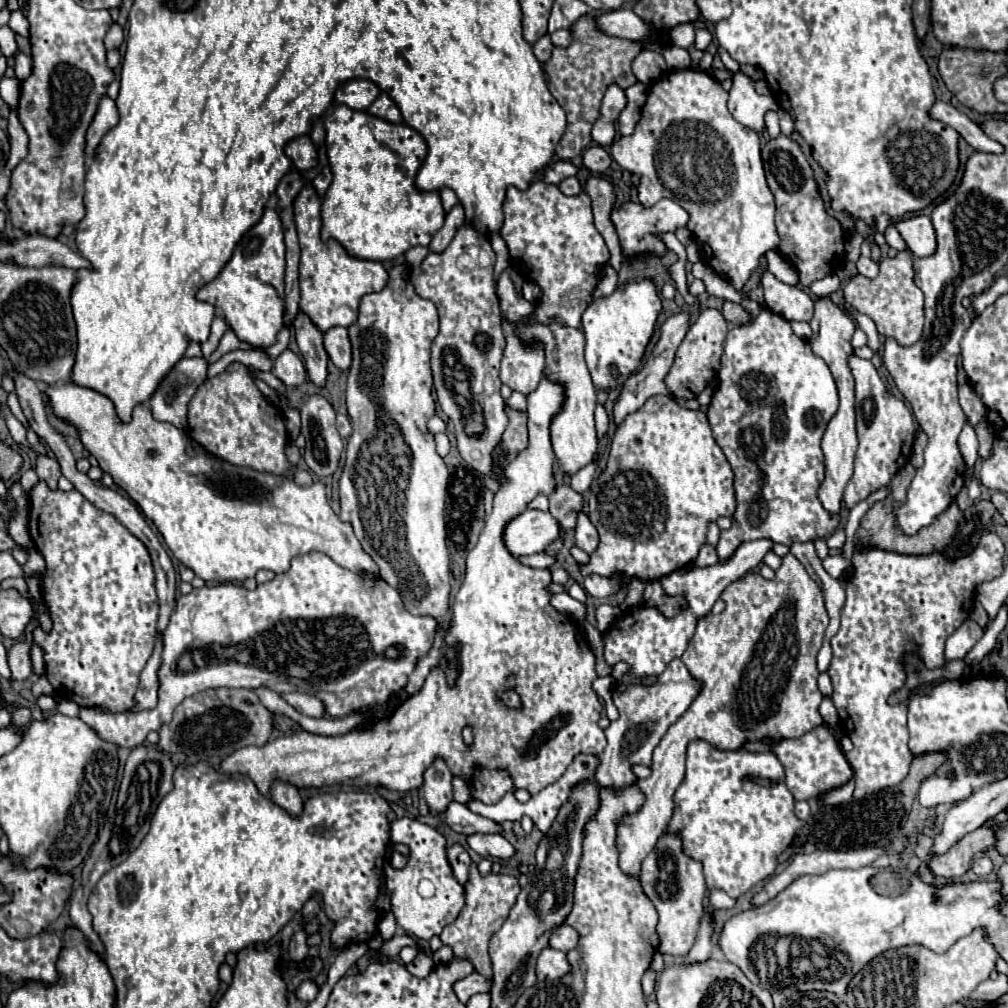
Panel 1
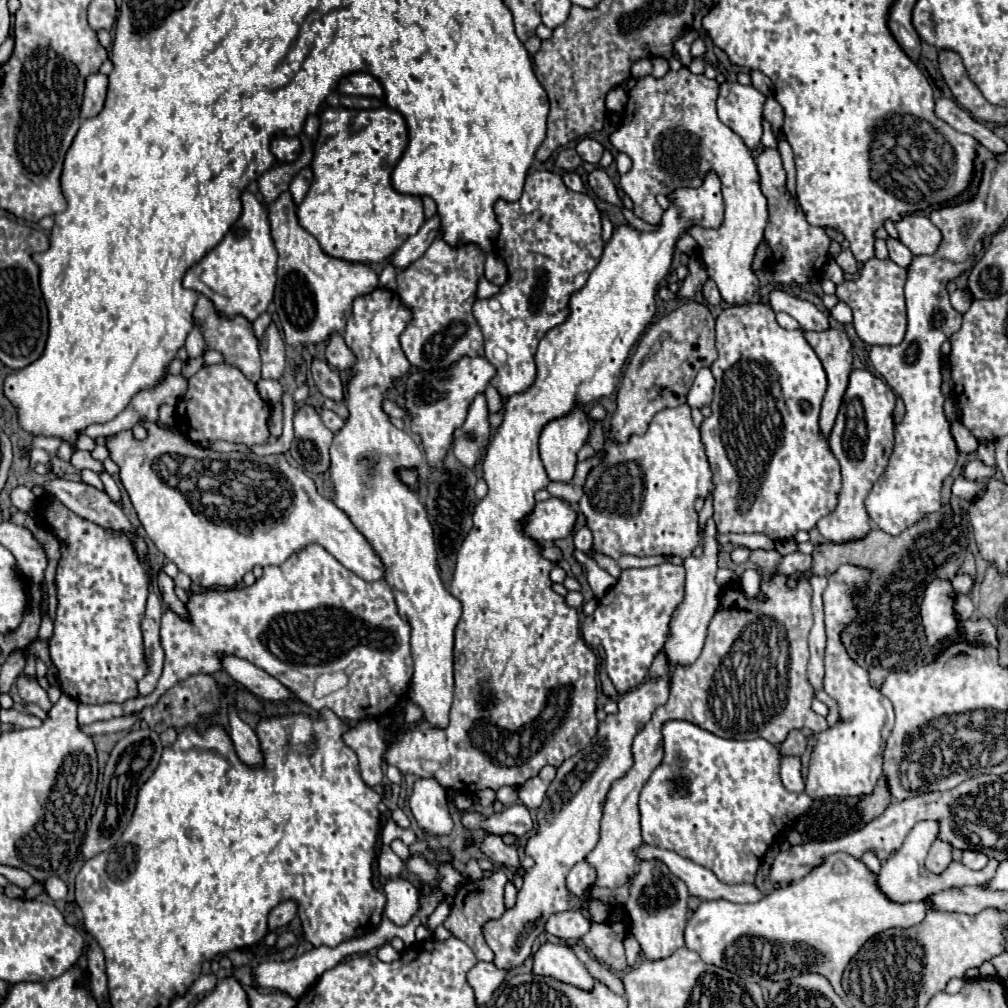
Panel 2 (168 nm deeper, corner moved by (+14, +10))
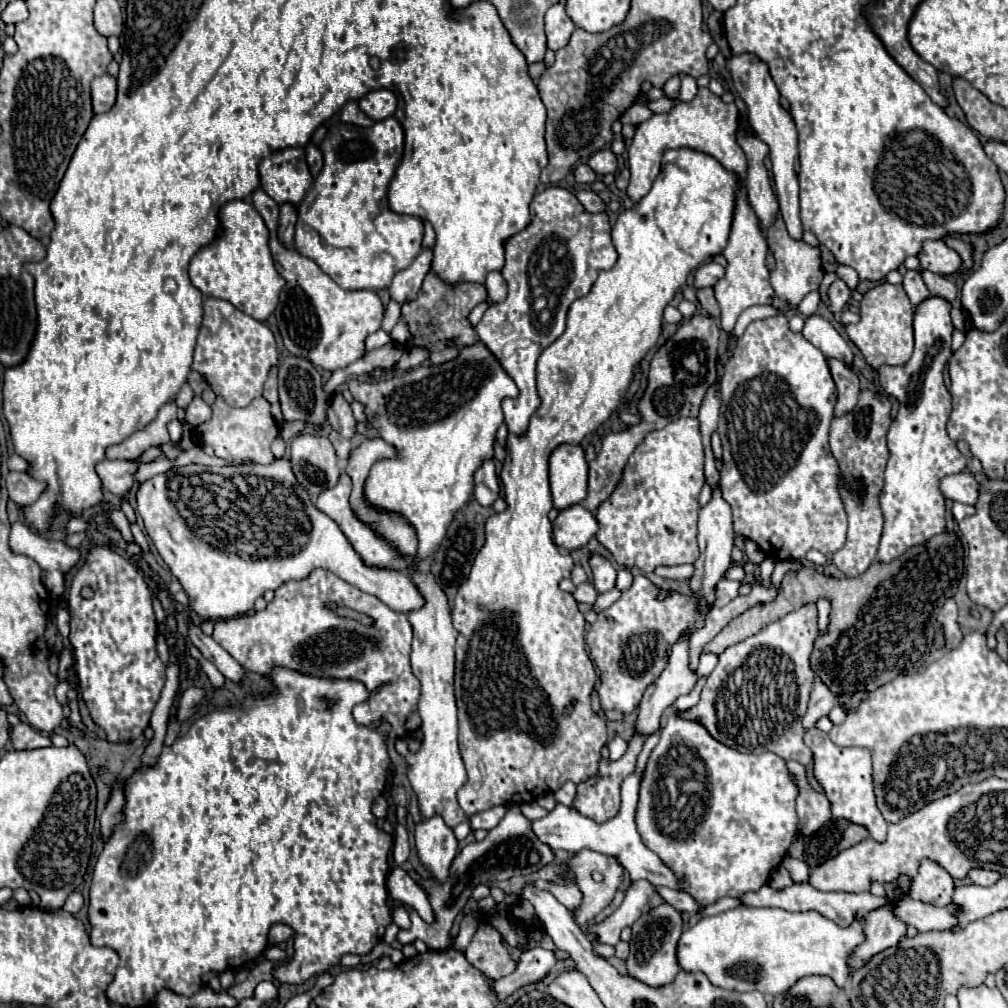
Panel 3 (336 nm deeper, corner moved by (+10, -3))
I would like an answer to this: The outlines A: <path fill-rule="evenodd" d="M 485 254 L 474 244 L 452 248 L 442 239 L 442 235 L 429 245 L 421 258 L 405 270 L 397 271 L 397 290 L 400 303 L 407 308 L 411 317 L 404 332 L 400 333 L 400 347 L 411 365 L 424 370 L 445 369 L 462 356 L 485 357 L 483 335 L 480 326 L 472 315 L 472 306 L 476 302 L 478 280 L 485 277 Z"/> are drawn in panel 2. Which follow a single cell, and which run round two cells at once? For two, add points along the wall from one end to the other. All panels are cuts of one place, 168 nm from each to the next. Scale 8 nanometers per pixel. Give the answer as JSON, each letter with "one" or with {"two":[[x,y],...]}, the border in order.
{"A":"one"}

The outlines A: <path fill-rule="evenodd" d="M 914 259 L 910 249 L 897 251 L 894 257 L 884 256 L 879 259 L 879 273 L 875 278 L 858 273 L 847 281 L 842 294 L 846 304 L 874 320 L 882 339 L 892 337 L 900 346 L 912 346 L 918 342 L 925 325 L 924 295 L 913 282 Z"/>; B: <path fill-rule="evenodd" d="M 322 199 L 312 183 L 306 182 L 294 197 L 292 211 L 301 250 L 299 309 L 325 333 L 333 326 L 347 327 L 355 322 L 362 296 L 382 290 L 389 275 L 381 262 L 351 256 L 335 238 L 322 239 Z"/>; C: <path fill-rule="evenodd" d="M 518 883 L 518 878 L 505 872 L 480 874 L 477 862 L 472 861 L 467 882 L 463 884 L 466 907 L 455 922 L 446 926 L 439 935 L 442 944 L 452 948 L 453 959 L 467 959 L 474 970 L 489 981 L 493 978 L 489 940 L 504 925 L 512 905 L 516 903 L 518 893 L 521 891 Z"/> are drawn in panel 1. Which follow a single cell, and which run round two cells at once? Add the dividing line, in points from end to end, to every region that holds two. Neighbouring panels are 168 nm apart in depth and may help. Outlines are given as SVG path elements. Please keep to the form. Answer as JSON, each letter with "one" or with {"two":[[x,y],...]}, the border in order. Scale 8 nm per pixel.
{"A":"one","B":"one","C":"one"}

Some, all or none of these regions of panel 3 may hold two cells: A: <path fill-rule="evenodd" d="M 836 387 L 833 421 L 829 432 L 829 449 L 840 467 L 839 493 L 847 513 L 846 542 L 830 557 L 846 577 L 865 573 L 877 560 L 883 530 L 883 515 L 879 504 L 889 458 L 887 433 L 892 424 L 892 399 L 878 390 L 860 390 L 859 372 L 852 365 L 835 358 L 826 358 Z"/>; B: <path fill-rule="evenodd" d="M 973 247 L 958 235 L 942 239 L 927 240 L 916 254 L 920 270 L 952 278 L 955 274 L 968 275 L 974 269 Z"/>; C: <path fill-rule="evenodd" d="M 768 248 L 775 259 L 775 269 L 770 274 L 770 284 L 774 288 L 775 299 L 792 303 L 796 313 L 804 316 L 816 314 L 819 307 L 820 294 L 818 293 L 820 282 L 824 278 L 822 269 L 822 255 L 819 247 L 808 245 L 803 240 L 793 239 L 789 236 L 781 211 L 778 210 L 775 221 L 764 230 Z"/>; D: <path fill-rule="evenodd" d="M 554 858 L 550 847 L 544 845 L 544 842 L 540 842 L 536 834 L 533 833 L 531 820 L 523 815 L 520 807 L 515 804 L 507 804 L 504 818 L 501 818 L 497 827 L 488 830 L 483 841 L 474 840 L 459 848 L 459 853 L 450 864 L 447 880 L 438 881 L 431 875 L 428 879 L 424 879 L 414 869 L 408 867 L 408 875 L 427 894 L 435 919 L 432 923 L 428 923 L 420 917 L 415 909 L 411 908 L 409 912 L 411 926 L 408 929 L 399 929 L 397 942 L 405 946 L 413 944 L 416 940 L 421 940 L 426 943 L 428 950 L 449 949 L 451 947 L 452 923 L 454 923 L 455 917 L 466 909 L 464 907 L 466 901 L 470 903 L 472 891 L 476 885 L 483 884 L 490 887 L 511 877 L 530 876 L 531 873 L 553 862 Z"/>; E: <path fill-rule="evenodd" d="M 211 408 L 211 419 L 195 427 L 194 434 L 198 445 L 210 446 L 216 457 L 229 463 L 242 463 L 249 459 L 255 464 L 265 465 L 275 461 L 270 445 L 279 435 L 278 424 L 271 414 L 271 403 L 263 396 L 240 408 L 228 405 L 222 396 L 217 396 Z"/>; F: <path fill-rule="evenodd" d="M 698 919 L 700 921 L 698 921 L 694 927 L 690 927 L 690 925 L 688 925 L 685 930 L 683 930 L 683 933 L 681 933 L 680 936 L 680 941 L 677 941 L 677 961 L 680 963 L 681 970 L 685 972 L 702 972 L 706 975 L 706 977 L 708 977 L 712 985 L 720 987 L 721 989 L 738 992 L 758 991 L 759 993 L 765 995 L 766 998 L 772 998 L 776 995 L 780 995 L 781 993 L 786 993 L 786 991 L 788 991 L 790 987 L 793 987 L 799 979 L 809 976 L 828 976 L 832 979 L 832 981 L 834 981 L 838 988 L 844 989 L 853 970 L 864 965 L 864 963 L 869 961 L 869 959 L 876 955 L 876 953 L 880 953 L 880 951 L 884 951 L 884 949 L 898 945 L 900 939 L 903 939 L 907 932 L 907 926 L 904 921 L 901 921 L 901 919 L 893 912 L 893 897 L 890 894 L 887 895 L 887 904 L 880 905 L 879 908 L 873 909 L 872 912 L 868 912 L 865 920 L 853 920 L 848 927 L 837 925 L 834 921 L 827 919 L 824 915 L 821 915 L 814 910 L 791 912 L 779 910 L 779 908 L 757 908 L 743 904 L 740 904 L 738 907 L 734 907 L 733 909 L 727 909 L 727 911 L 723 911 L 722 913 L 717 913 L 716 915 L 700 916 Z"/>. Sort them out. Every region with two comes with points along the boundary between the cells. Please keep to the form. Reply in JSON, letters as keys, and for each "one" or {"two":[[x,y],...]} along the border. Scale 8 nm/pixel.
{"A":{"two":[[861,391],[853,408],[833,418]]},"B":{"two":[[945,238],[944,241],[960,257],[958,272]]},"C":{"two":[[817,290],[811,291],[795,308]]},"D":"one","E":"one","F":{"two":[[865,920],[863,925],[864,939],[848,960],[849,965],[853,969]]}}

